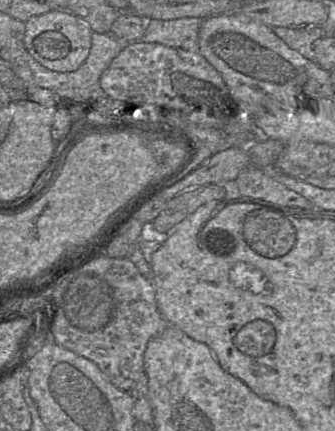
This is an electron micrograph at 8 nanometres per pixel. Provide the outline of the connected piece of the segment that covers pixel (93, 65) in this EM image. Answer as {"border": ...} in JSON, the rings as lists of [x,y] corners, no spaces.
{"border":[[[92,33],[91,48],[85,62],[73,72],[56,72],[43,67],[28,52],[23,52],[22,58],[26,61],[33,74],[36,85],[54,91],[64,98],[101,98],[104,92],[100,86],[100,78],[104,71],[121,50],[126,46],[125,41],[120,41],[111,33]]]}

